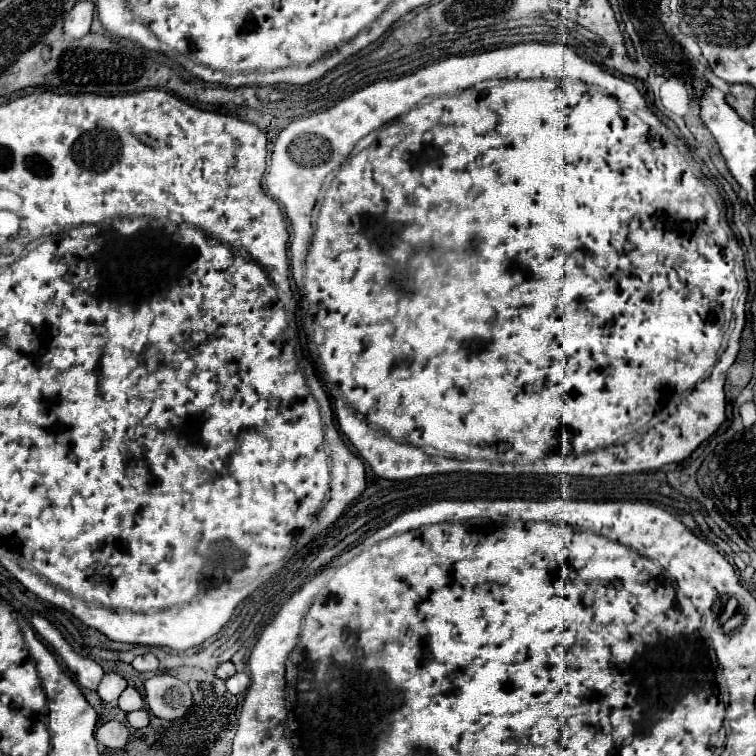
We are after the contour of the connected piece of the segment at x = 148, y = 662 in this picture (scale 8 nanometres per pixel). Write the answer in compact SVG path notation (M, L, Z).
M141 654L141 656L137 656L131 664L133 664L133 668L139 670L139 672L147 672L147 670L157 670L157 668L159 668L159 660L157 660L157 656L153 656L153 654Z

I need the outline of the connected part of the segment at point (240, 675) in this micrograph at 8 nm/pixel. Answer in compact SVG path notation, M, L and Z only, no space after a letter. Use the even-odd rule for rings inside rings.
M243 670L235 672L235 674L227 680L227 690L229 690L231 694L243 694L243 692L247 690L247 686L249 686L249 676L247 676Z

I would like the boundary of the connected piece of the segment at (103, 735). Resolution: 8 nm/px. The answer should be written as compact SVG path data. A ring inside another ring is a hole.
M115 720L105 722L95 732L97 742L101 742L107 748L123 748L125 742L127 742L127 736L129 736L129 730L125 728L125 724L115 722Z

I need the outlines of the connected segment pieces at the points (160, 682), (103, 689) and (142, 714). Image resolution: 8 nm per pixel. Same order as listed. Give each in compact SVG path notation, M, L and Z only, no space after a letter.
M157 674L145 680L145 700L157 718L175 720L191 706L191 690L175 676Z
M109 672L109 674L105 674L103 680L99 682L97 692L99 692L99 696L101 696L105 702L115 702L115 700L121 696L121 692L125 690L125 686L127 686L127 682L125 682L119 674Z
M147 710L129 712L129 714L127 714L127 722L129 722L133 728L145 728L145 726L149 724L149 714L147 714Z

